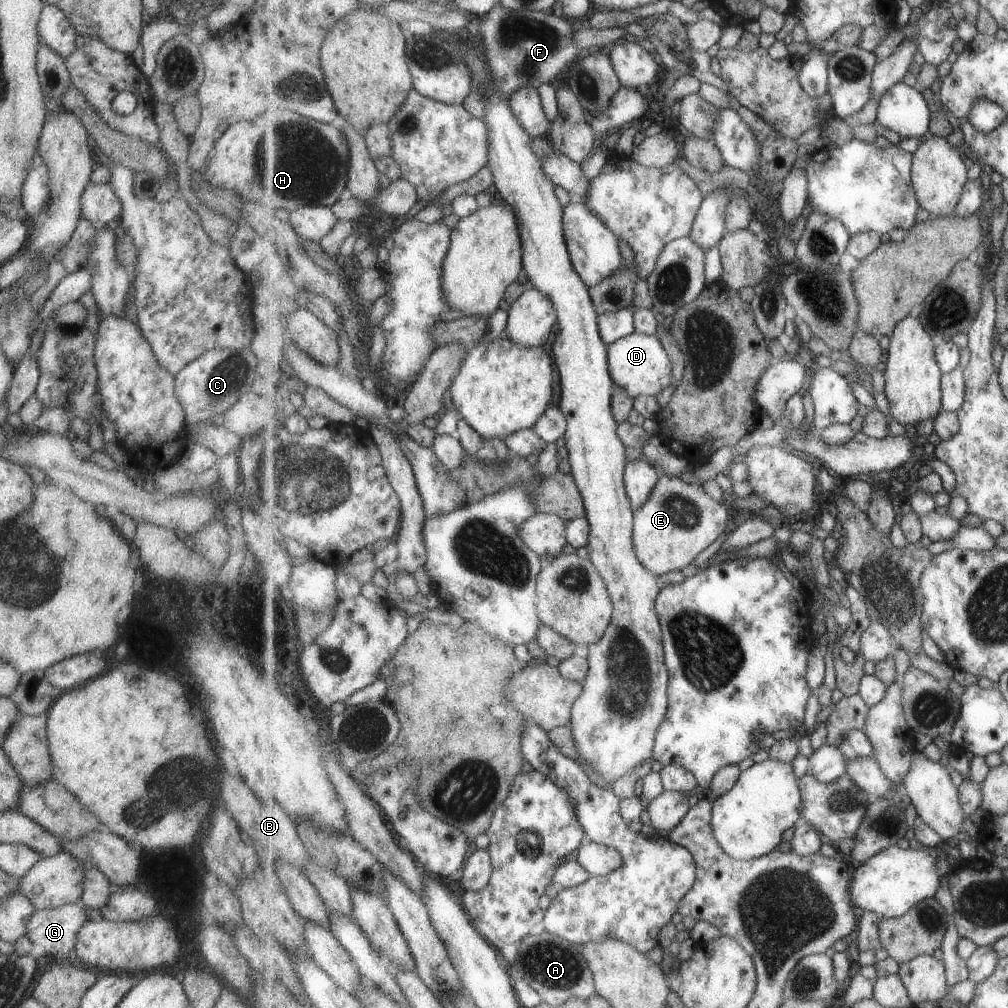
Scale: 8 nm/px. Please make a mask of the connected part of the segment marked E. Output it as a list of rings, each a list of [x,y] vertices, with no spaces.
[[[662,475],[649,500],[637,510],[635,516],[634,546],[637,557],[643,566],[658,578],[668,572],[681,571],[690,566],[707,546],[711,546],[721,534],[730,531],[727,525],[732,520],[733,511],[722,499],[711,498],[701,484],[693,484],[682,476]]]

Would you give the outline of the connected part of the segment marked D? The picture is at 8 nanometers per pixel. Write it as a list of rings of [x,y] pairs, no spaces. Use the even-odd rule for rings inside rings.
[[[633,332],[609,345],[608,350],[609,368],[613,379],[633,398],[637,399],[641,394],[659,397],[661,392],[672,384],[675,364],[663,347],[662,340],[659,340],[655,334]]]

